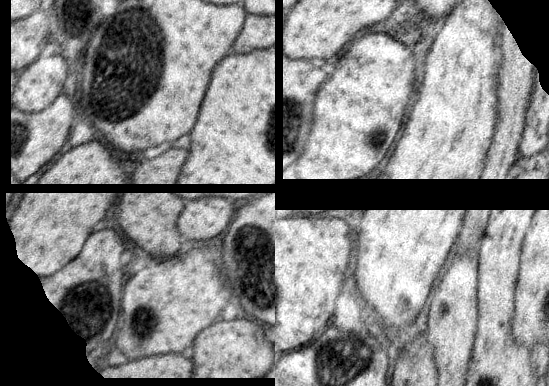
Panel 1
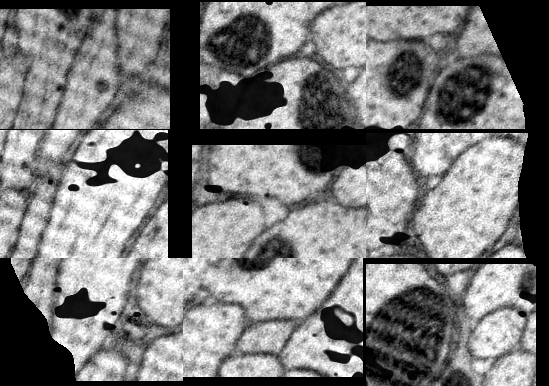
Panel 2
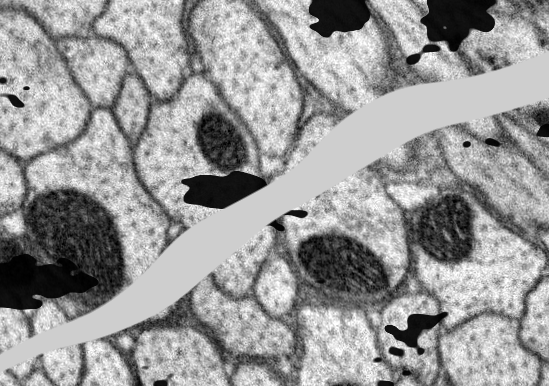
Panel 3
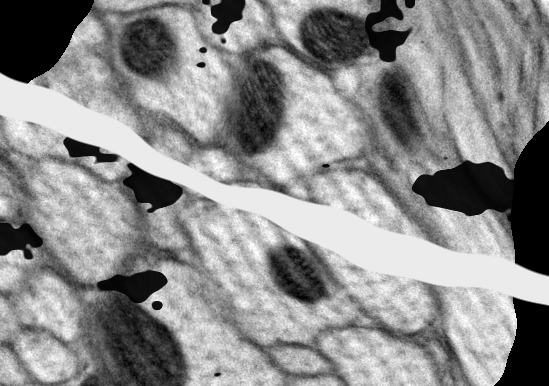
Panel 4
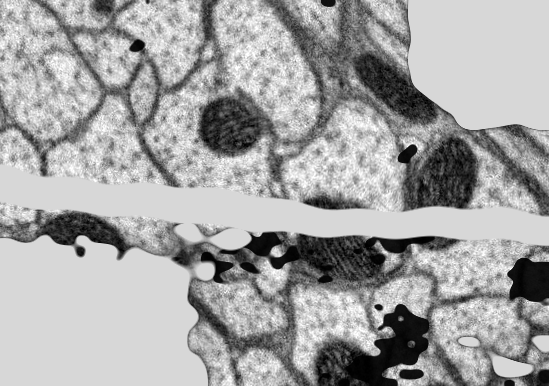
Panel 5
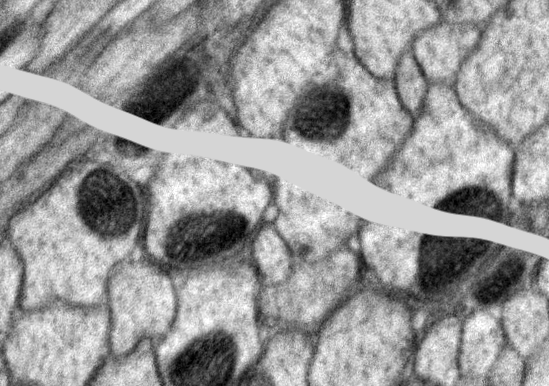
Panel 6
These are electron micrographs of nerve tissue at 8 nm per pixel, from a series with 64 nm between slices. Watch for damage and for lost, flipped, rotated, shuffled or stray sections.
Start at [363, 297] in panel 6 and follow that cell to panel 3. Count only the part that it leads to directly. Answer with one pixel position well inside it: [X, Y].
[181, 373]

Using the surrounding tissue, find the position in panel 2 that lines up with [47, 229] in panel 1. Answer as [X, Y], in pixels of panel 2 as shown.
[490, 182]

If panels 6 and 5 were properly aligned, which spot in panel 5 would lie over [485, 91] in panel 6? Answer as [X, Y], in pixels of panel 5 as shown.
[73, 91]

